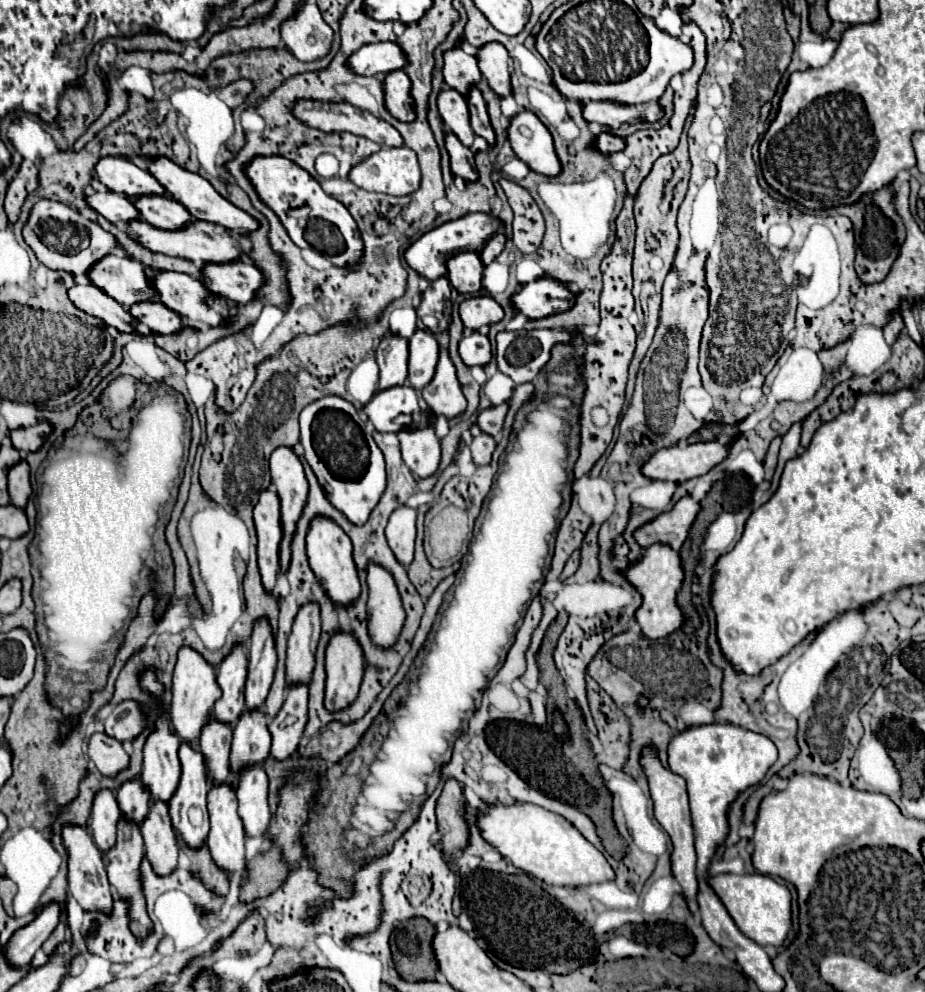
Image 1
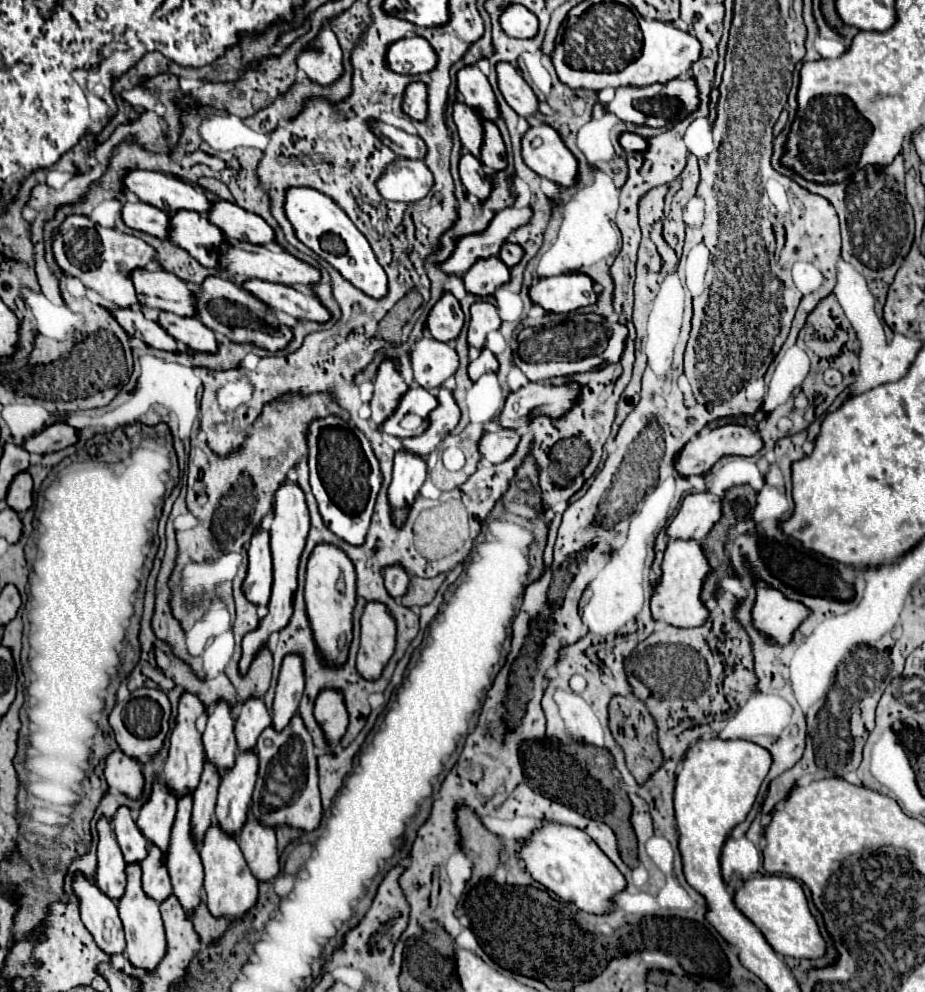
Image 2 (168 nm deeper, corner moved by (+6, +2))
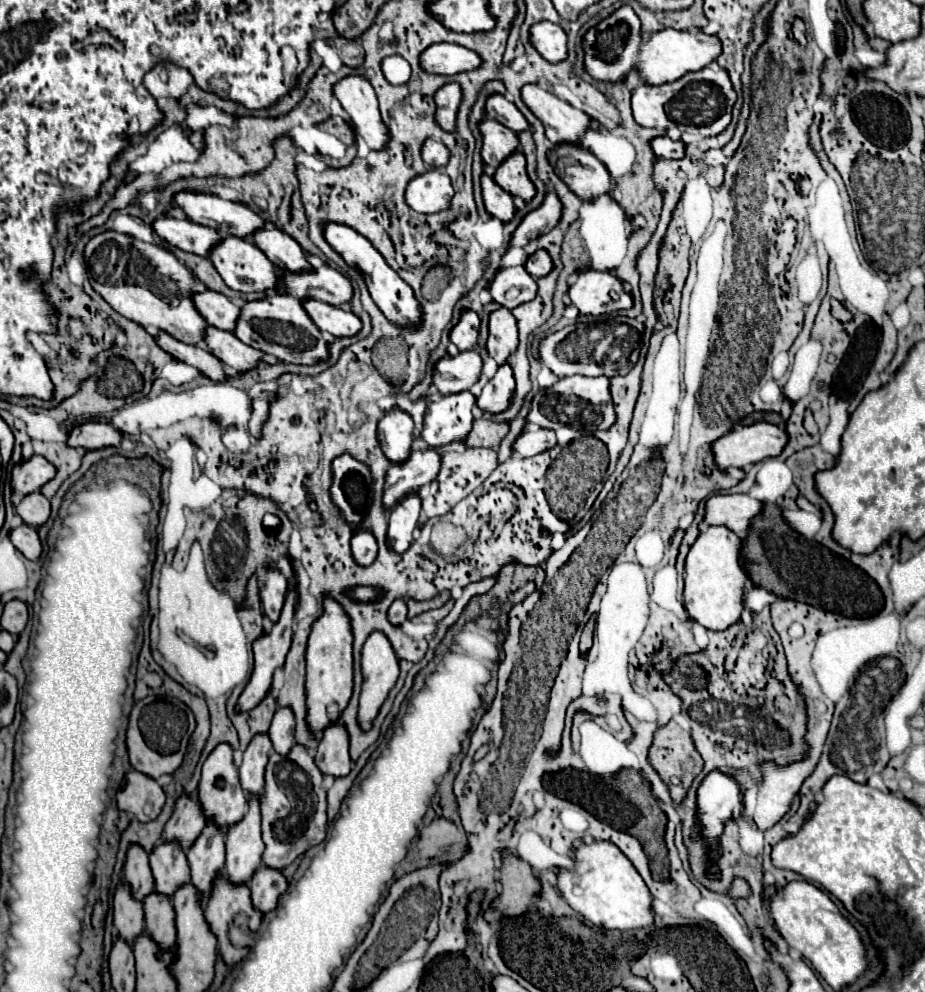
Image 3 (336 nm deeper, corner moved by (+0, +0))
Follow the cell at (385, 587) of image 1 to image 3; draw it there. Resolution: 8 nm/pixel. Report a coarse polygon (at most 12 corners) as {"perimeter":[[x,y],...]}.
{"perimeter":[[380,630],[362,648],[358,718],[368,730],[398,678]]}

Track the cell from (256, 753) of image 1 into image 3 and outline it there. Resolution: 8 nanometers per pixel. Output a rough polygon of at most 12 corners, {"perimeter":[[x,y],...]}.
{"perimeter":[[260,804],[226,832],[226,872],[248,882],[262,862]]}

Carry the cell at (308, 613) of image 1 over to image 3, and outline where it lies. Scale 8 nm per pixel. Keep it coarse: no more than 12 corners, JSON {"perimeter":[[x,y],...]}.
{"perimeter":[[292,708],[276,710],[268,734],[278,754],[294,744]]}

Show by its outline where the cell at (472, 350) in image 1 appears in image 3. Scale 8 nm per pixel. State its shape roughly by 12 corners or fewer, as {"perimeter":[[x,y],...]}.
{"perimeter":[[498,366],[476,404],[502,412],[514,392],[512,368]]}

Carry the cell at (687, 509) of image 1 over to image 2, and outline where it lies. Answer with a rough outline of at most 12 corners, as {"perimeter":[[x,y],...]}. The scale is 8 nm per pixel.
{"perimeter":[[688,494],[668,538],[698,538],[722,518],[722,496]]}

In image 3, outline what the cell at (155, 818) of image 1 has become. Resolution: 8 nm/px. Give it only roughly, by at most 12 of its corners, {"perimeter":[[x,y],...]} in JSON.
{"perimeter":[[150,892],[144,898],[146,932],[170,948],[176,942],[172,900]]}

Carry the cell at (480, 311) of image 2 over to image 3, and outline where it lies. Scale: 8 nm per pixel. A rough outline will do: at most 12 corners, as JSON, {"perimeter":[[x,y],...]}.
{"perimeter":[[508,308],[488,316],[486,352],[504,364],[518,344],[516,320]]}

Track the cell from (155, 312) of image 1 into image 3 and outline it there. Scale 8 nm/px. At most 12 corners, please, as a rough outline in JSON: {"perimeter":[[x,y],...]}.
{"perimeter":[[214,326],[204,344],[238,372],[256,368],[262,352]]}

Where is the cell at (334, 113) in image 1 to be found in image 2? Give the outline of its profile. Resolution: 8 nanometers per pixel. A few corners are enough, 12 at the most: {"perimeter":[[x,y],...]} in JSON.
{"perimeter":[[384,122],[372,130],[398,156],[422,160],[426,144],[420,136],[406,134]]}

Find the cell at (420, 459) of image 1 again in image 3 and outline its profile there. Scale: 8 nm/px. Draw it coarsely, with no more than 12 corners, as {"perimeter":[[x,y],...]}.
{"perimeter":[[412,492],[392,508],[388,546],[410,548],[420,516],[420,496]]}

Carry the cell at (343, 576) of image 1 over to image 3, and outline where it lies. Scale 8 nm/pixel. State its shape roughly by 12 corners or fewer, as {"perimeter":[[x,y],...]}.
{"perimeter":[[322,596],[306,652],[308,726],[318,736],[352,696],[352,628]]}

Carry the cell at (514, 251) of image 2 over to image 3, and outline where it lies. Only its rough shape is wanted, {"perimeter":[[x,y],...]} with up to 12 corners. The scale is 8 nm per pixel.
{"perimeter":[[546,250],[528,256],[524,268],[532,278],[546,276],[552,260]]}

